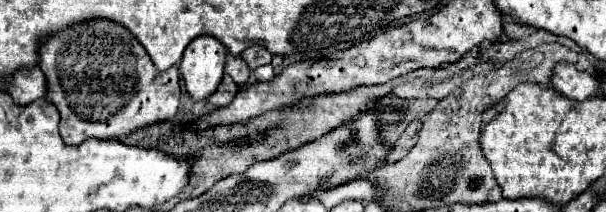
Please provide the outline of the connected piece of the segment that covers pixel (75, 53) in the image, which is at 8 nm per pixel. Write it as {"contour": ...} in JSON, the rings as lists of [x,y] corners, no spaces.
{"contour":[[[96,20],[96,22],[90,22],[86,26],[78,26],[78,28],[72,28],[72,30],[64,30],[60,34],[56,34],[54,38],[50,38],[42,50],[40,50],[40,68],[44,70],[44,76],[48,80],[48,100],[58,108],[62,120],[60,120],[60,134],[64,138],[66,144],[82,144],[84,140],[88,138],[100,138],[100,140],[120,140],[132,132],[138,132],[142,128],[148,128],[152,124],[158,124],[158,122],[164,122],[164,120],[172,120],[178,112],[178,104],[180,104],[180,76],[178,76],[178,68],[172,66],[170,70],[166,72],[158,72],[156,66],[152,64],[148,52],[140,46],[140,42],[122,26],[110,22],[110,20]]]}

